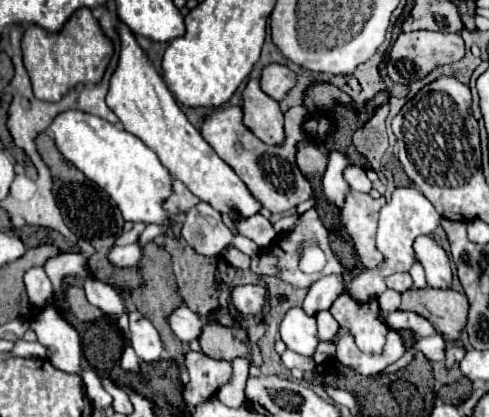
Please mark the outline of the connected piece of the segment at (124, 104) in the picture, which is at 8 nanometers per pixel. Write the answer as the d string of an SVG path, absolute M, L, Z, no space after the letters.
M123 22L117 24L117 34L121 40L121 54L117 60L117 68L109 80L107 106L117 114L123 128L137 136L147 148L151 148L159 162L181 180L195 196L203 202L211 204L217 212L229 214L235 218L247 218L261 210L261 204L247 192L247 186L237 178L237 174L215 154L215 150L201 138L199 130L185 118L179 110L171 90L165 80L145 54L145 50L137 44L131 28Z

